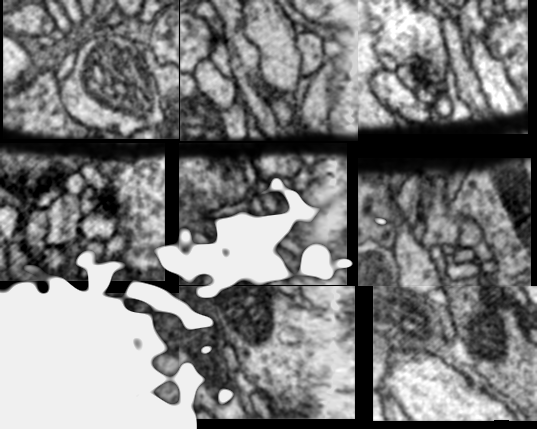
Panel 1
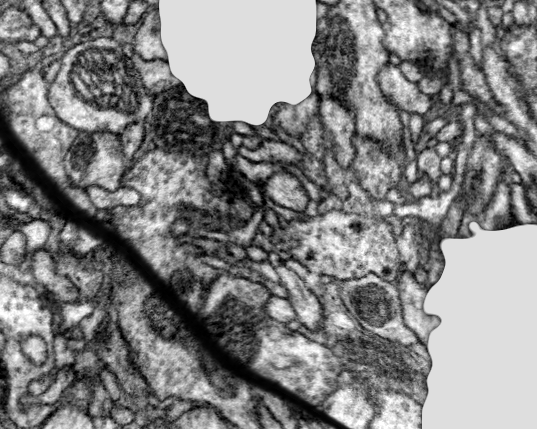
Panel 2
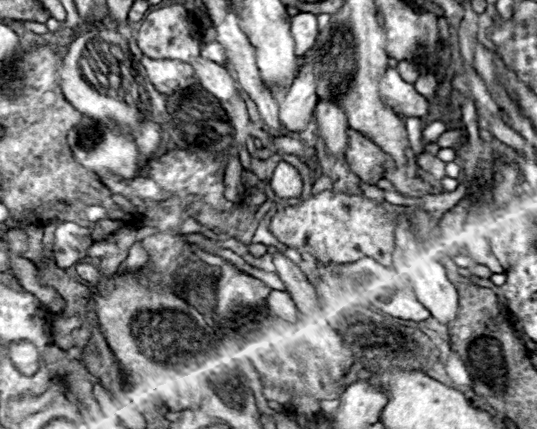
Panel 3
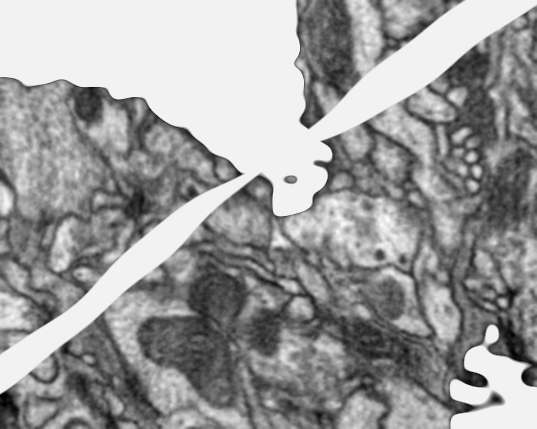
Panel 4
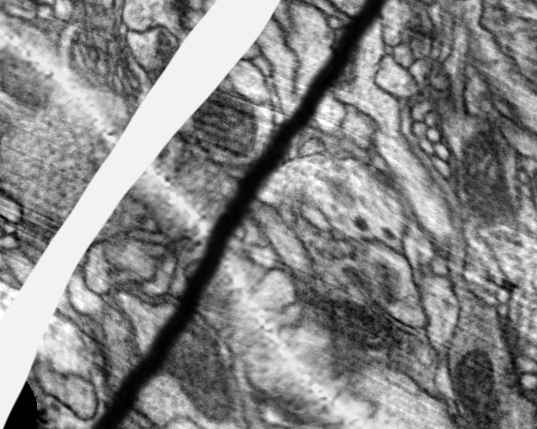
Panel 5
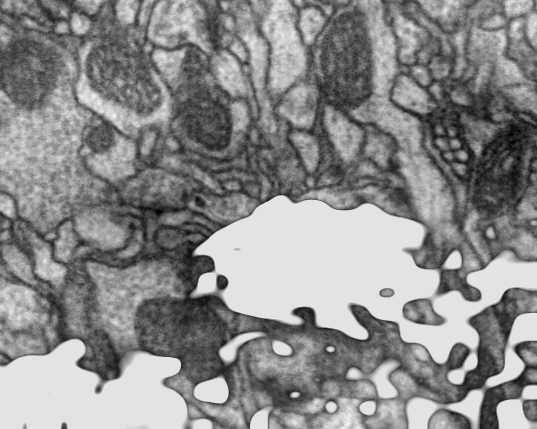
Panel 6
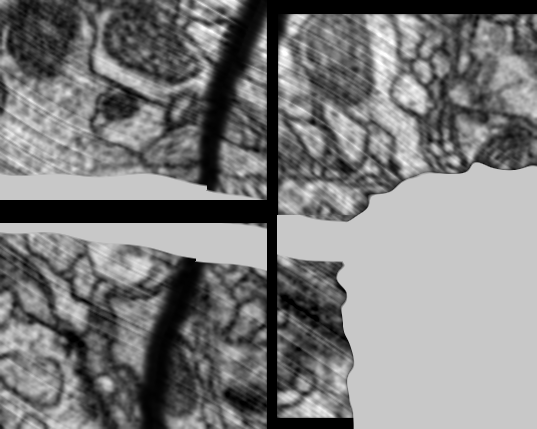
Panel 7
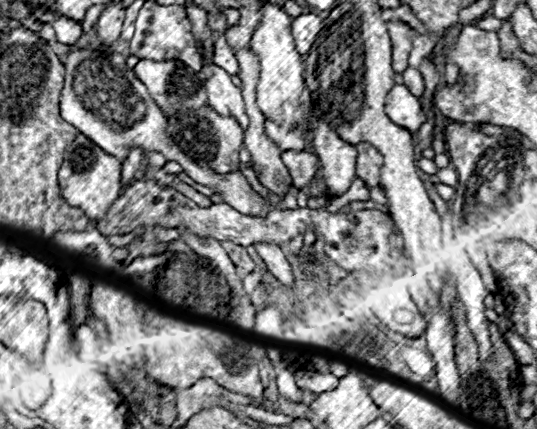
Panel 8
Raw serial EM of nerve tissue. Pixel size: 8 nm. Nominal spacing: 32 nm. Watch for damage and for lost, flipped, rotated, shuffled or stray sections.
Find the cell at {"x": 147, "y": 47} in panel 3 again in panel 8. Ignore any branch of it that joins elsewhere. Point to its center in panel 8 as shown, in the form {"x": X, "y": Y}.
{"x": 163, "y": 33}

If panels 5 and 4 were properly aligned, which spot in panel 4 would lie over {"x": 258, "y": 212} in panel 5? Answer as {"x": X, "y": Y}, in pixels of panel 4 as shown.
{"x": 288, "y": 250}

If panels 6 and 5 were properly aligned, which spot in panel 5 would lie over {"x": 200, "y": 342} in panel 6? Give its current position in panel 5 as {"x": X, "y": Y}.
{"x": 191, "y": 352}

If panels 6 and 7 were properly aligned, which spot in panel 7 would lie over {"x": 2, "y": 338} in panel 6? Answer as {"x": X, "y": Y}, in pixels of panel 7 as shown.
{"x": 12, "y": 375}

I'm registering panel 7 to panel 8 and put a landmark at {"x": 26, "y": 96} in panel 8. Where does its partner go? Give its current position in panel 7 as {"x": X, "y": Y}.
{"x": 53, "y": 52}

